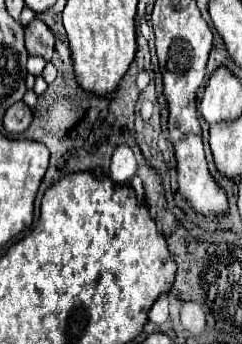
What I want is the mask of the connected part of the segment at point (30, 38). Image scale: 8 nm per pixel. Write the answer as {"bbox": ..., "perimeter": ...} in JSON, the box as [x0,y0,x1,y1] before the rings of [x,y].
{"bbox":[26,17,54,61],"perimeter":[[[36,17],[26,25],[26,47],[30,55],[40,55],[50,61],[54,53],[54,41],[54,33],[42,19]]]}

